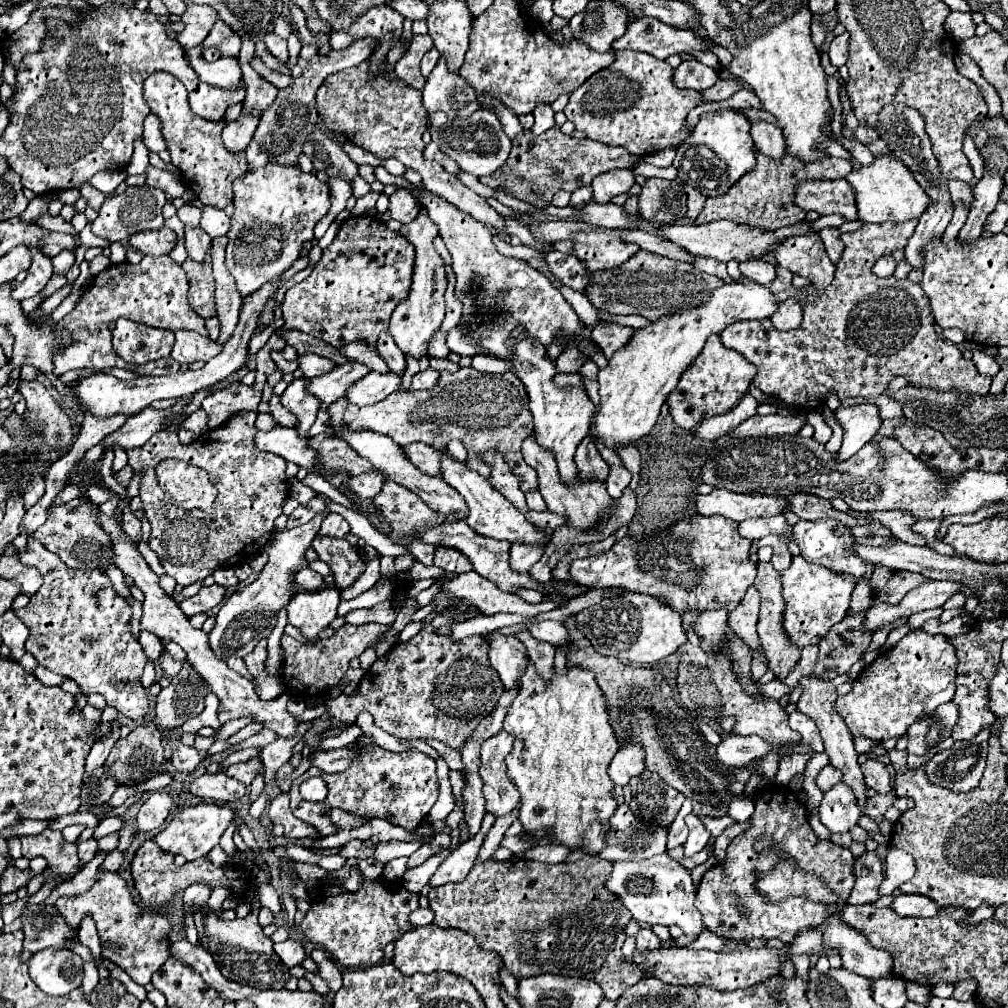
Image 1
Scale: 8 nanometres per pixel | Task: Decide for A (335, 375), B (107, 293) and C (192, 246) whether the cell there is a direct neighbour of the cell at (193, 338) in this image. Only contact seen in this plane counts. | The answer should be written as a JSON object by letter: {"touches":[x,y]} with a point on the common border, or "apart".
{"A":"apart","B":{"touches":[193,330]},"C":"apart"}

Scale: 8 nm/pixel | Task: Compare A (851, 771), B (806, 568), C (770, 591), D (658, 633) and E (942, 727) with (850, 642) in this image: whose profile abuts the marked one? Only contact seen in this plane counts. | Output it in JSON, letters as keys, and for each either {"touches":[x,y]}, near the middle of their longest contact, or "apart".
{"A":{"touches":[820,678]},"B":{"touches":[831,627]},"C":"apart","D":"apart","E":"apart"}

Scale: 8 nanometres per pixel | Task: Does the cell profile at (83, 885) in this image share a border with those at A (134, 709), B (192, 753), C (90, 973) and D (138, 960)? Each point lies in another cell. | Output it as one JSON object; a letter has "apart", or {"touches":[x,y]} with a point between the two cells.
{"A":"apart","B":"apart","C":"apart","D":{"touches":[80,894]}}

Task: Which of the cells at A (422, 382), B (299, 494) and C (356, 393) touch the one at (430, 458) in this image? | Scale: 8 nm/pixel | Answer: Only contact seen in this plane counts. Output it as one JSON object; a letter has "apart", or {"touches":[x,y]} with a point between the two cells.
{"A":"apart","B":"apart","C":"apart"}

